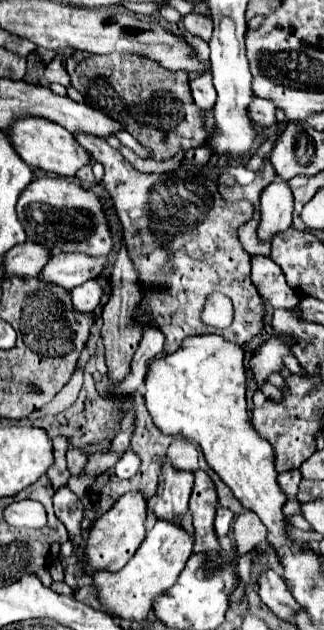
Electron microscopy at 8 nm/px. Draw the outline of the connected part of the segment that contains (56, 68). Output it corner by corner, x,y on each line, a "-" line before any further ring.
62,56
54,58
54,60
46,66
44,76
46,76
46,80
48,80
48,82
60,82
62,86
70,86
68,74
66,74
66,72
64,72
64,68
62,68

